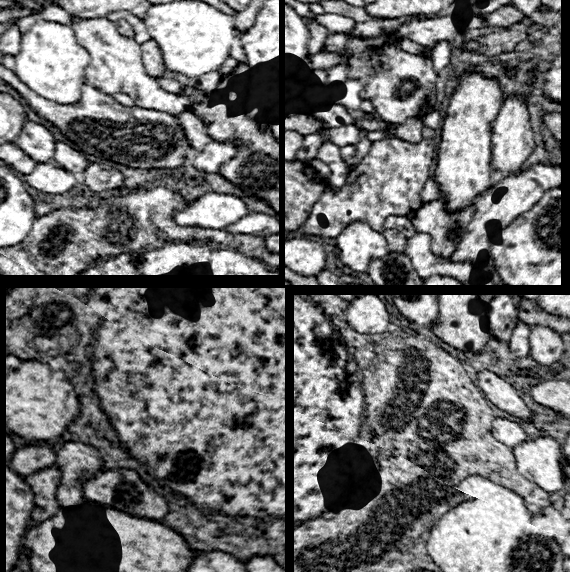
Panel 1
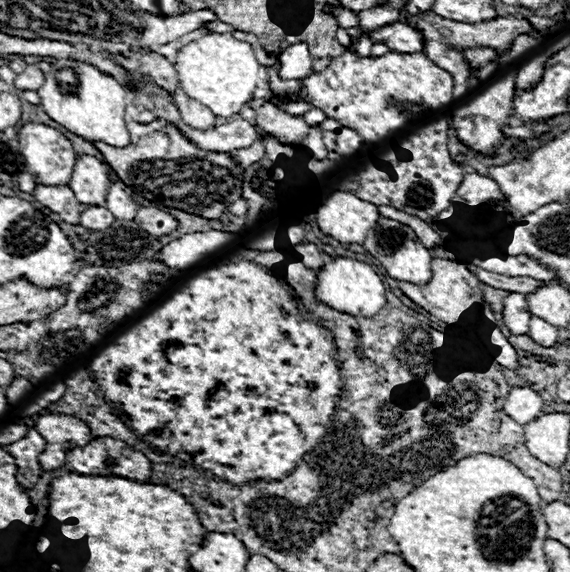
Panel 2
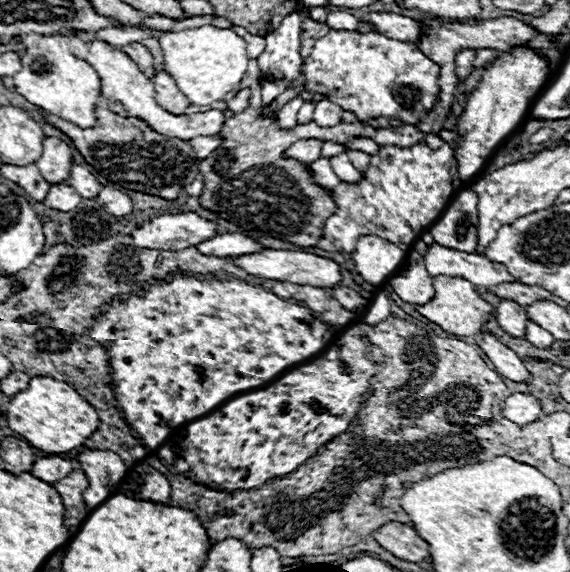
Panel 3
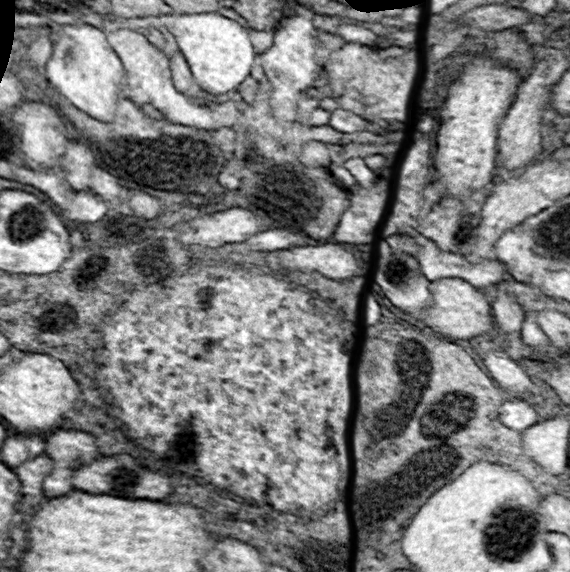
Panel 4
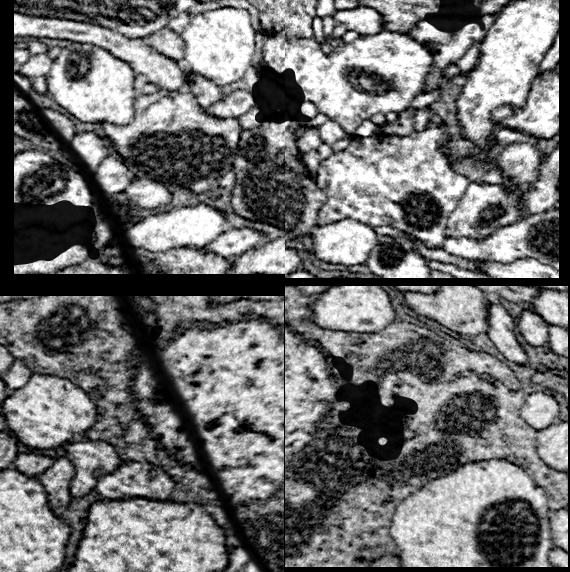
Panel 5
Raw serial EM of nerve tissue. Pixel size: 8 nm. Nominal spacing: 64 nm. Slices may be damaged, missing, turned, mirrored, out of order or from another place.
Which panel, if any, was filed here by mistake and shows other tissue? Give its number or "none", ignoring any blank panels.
none

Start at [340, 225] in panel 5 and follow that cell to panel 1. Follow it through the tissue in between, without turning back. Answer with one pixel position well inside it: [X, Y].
[358, 245]

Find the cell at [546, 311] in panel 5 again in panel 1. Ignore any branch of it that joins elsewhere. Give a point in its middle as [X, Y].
[546, 348]

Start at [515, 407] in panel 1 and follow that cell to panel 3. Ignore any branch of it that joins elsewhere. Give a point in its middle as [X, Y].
[508, 363]

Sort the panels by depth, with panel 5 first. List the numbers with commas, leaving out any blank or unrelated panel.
5, 2, 3, 4, 1

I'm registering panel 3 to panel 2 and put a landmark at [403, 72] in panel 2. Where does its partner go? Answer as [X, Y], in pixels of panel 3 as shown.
[385, 54]

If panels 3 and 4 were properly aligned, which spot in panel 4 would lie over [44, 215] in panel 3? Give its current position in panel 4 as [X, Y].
[72, 224]

